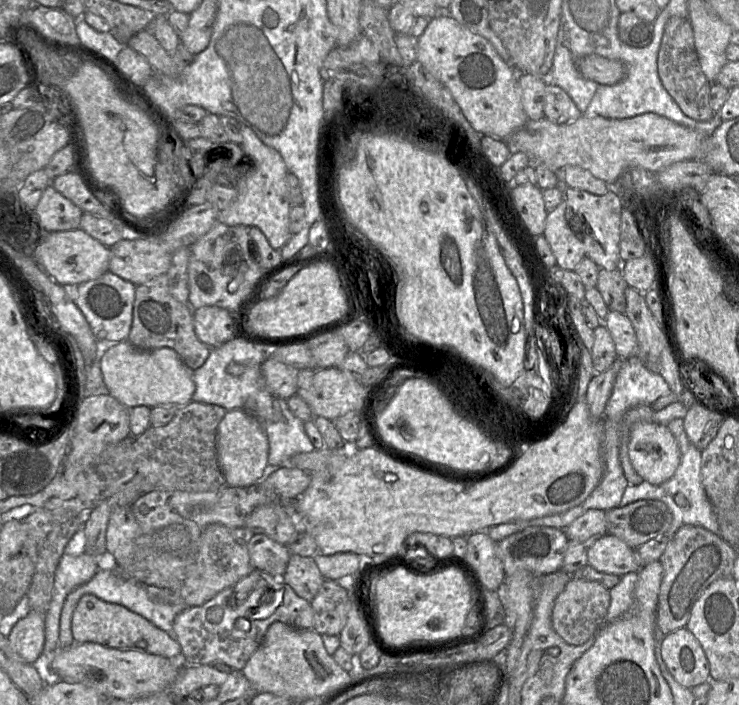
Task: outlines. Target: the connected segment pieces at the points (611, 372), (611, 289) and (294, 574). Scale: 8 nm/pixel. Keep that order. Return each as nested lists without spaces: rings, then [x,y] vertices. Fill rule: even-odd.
[[[617,359],[601,374],[595,374],[591,379],[586,393],[586,402],[590,414],[596,420],[602,420],[605,406],[611,396],[618,372],[623,367],[625,359]]]
[[[599,269],[596,288],[609,311],[625,313],[626,299],[624,292],[627,287],[627,282],[619,269],[612,271]]]
[[[291,554],[286,571],[279,578],[289,585],[299,597],[309,603],[325,581],[313,557],[296,554]]]

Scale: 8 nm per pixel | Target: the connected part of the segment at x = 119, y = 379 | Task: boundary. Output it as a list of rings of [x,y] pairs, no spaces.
[[[128,341],[110,347],[100,360],[100,368],[109,394],[132,409],[137,406],[184,407],[192,401],[196,386],[193,372],[173,349],[137,349]]]

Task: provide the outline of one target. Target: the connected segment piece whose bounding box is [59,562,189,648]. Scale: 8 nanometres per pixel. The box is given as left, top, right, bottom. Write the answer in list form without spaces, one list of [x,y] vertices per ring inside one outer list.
[[[113,563],[101,564],[94,577],[87,583],[77,587],[66,598],[60,615],[59,623],[59,648],[70,647],[74,643],[71,624],[73,612],[85,594],[91,594],[102,601],[118,604],[142,616],[159,629],[175,638],[174,620],[178,614],[189,608],[183,602],[178,590],[168,590],[161,587],[152,587],[136,581],[128,580],[118,574]]]

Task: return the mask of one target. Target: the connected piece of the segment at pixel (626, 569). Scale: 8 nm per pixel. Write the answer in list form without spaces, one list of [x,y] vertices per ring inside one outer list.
[[[612,534],[599,538],[587,549],[588,564],[599,572],[623,576],[642,567],[636,554],[624,541]]]

